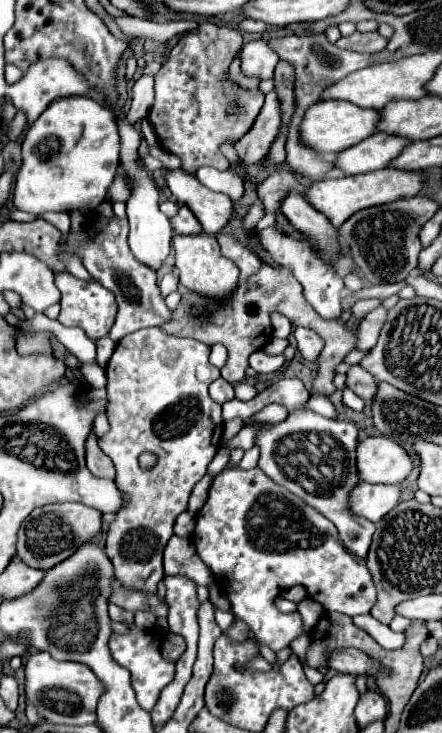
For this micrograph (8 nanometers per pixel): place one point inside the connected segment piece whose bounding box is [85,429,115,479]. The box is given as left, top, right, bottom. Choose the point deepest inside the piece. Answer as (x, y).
(98, 463)

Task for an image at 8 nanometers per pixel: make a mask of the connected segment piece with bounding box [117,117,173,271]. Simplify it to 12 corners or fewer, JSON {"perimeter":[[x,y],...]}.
{"perimeter":[[125,117],[121,169],[133,181],[127,201],[129,247],[157,271],[171,251],[171,223],[141,167],[139,133]]}

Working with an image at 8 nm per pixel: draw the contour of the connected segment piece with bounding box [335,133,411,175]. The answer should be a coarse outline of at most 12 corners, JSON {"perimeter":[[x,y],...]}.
{"perimeter":[[375,133],[345,149],[335,167],[349,175],[383,169],[407,137]]}

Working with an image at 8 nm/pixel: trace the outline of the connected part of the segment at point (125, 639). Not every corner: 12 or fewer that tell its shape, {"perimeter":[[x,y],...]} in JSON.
{"perimeter":[[127,625],[113,633],[113,659],[131,671],[137,701],[151,711],[175,677],[155,635]]}

